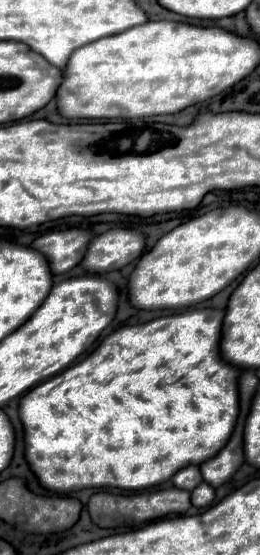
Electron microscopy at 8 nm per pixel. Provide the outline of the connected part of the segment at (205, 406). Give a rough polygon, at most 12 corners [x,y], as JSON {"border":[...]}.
{"border":[[218,309],[122,327],[20,399],[56,493],[148,489],[238,419]]}

